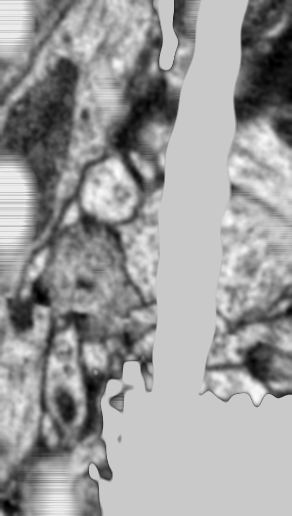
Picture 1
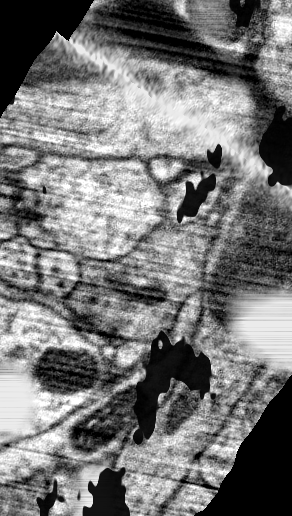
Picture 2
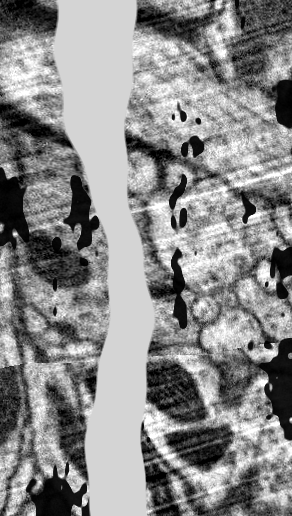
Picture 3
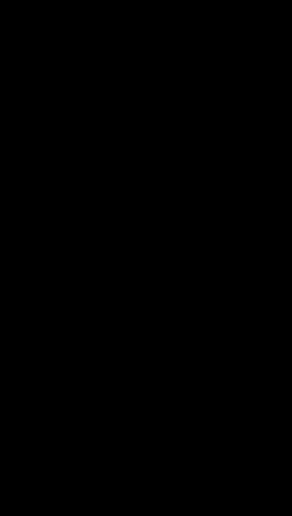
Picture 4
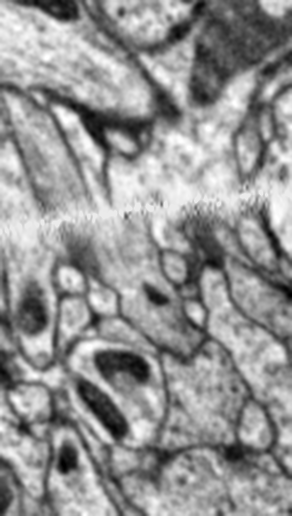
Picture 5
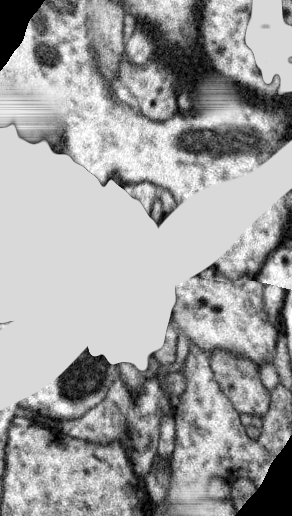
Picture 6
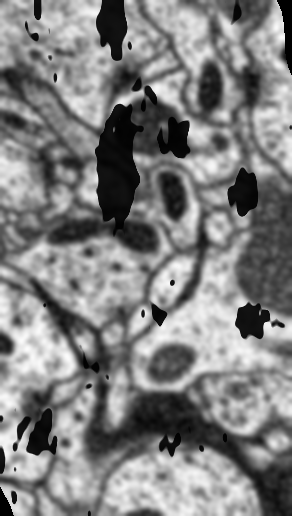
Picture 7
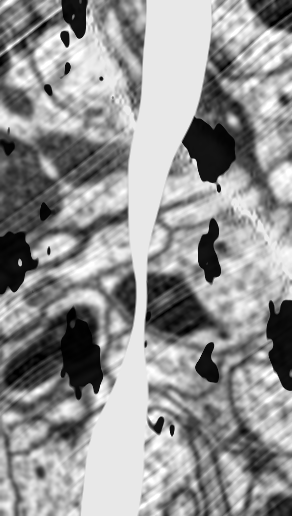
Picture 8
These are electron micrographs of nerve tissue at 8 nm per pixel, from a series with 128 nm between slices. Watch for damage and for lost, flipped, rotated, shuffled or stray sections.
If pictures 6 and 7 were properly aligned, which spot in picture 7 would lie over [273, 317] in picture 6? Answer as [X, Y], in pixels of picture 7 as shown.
[54, 302]

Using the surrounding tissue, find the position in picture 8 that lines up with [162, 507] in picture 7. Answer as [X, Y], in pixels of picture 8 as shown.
[248, 15]

